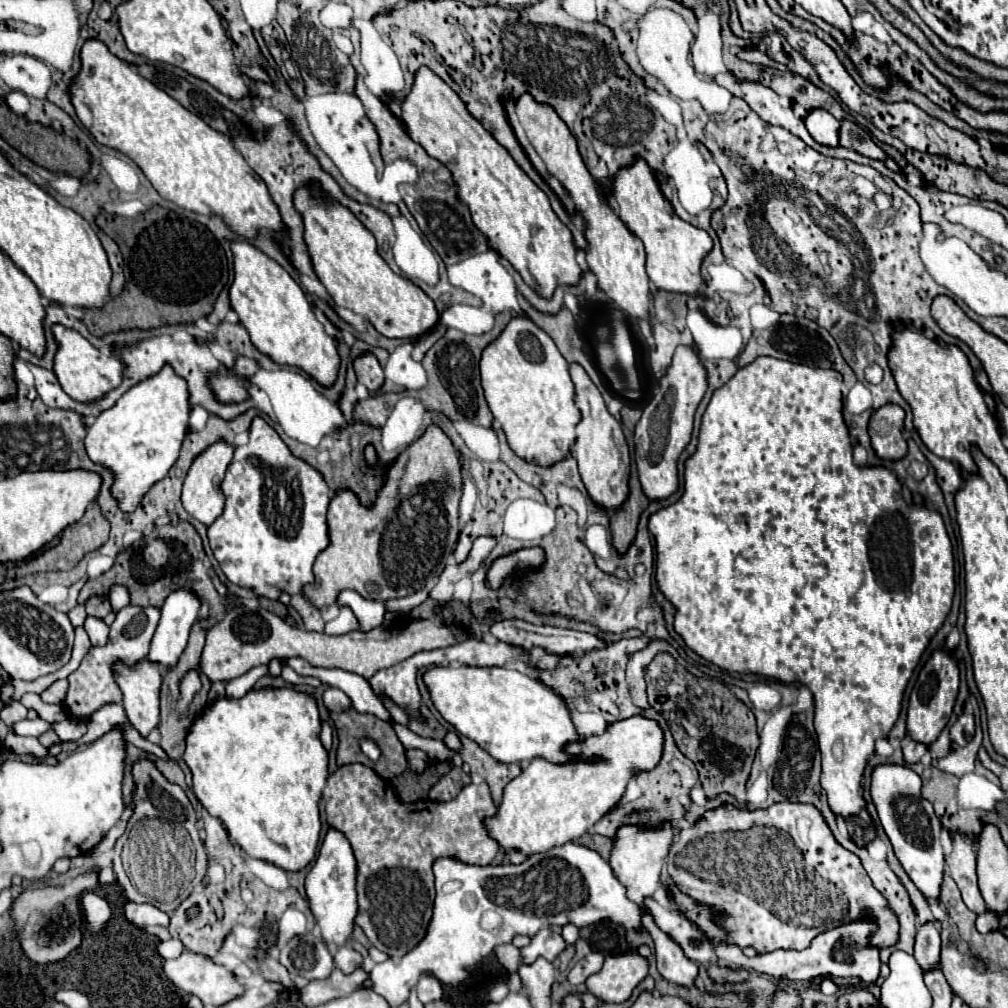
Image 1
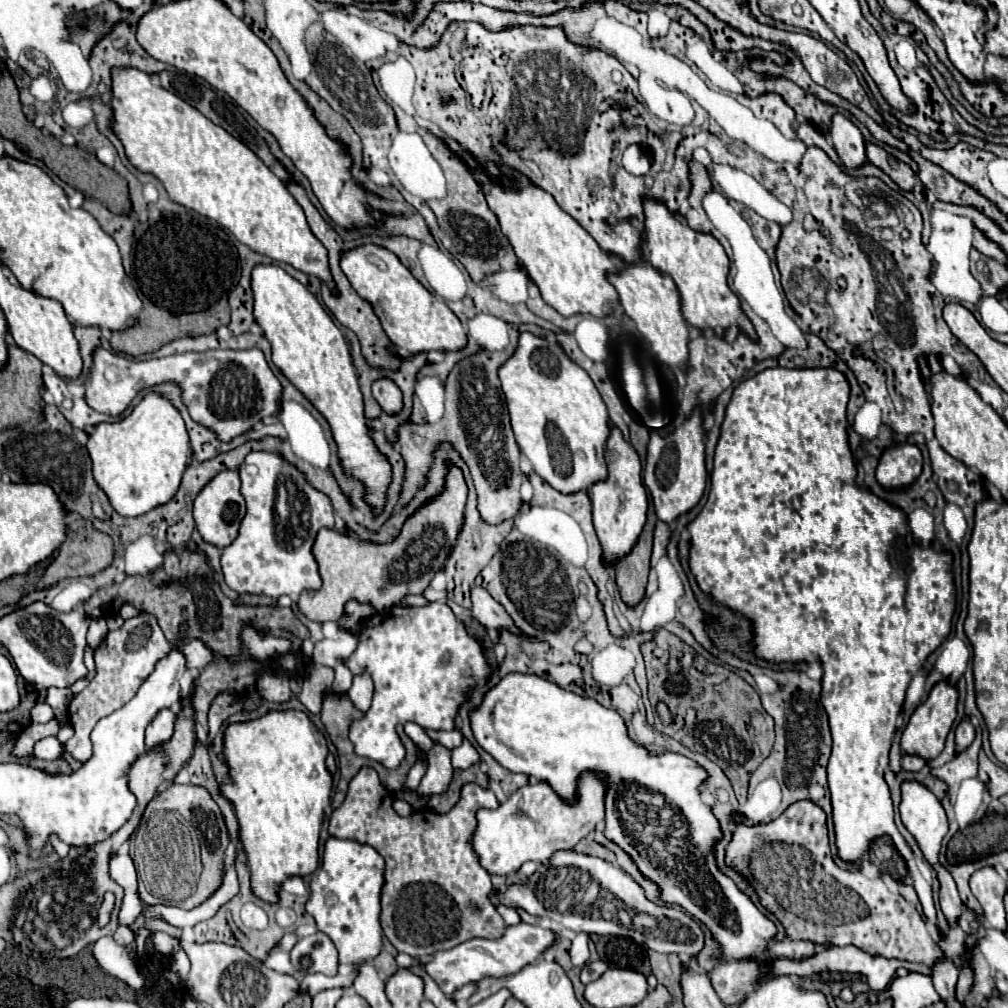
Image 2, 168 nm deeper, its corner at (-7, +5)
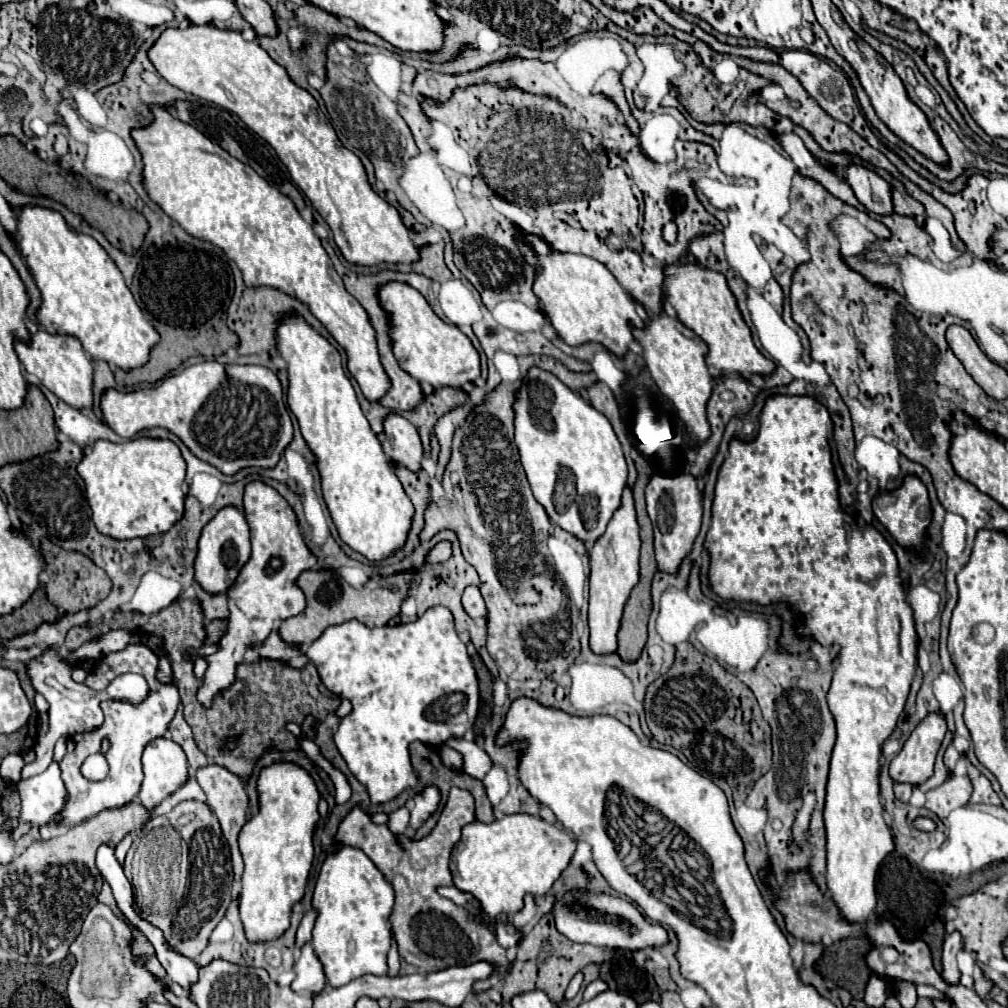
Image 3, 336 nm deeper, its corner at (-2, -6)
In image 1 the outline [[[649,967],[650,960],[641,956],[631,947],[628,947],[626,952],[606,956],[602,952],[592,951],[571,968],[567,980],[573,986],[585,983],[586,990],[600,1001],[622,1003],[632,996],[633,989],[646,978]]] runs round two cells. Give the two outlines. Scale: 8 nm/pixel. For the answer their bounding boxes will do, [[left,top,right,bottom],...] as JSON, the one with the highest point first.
[[586,947,650,1003],[567,951,605,986]]

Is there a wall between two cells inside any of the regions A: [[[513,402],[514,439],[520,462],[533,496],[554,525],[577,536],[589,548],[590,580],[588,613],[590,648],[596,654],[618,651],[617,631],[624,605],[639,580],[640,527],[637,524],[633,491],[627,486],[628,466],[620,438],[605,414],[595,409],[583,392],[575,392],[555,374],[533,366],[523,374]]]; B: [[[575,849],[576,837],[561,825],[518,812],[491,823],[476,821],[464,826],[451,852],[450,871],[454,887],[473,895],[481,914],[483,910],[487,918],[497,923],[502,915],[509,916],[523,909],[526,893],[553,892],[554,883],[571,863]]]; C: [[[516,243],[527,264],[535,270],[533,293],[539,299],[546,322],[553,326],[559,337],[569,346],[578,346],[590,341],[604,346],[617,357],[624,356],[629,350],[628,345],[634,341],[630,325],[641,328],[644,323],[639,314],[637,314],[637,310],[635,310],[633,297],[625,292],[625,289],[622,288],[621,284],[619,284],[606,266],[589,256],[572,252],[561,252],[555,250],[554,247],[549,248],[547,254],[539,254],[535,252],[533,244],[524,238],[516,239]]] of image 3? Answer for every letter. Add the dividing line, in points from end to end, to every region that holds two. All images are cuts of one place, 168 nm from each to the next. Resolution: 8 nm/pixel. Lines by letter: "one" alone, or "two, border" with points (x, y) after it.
A: two, border (626, 484), (620, 495), (619, 506), (606, 523), (605, 529), (589, 548)
B: one
C: one

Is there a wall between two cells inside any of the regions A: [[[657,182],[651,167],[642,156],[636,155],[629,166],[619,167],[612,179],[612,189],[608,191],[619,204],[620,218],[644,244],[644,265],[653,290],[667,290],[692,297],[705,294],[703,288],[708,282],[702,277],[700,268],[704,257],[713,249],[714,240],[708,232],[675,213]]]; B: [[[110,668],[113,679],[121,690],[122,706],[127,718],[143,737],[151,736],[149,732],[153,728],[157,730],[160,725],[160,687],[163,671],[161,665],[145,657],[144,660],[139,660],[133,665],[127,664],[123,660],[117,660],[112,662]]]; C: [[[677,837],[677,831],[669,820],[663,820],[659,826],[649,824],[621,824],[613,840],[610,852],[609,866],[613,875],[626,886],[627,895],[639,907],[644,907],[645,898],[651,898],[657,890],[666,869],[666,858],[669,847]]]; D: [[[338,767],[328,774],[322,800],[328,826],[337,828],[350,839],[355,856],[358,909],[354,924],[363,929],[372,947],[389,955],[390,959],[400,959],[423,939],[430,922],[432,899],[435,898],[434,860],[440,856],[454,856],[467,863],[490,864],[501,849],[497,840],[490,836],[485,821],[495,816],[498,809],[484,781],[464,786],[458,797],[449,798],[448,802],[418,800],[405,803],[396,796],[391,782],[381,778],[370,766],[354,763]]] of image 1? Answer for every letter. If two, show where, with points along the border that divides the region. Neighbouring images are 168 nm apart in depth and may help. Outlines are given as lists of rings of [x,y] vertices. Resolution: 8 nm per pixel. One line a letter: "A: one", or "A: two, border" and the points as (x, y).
A: one
B: one
C: one
D: one

